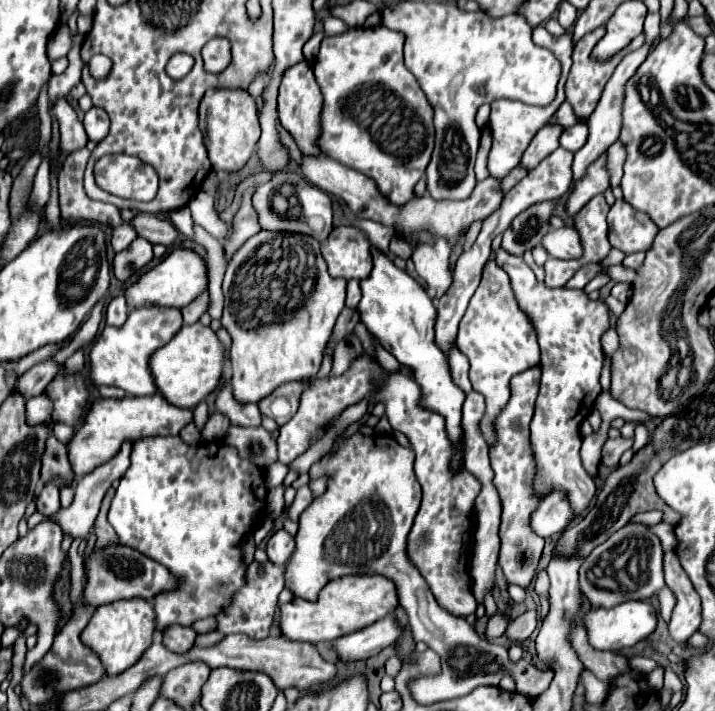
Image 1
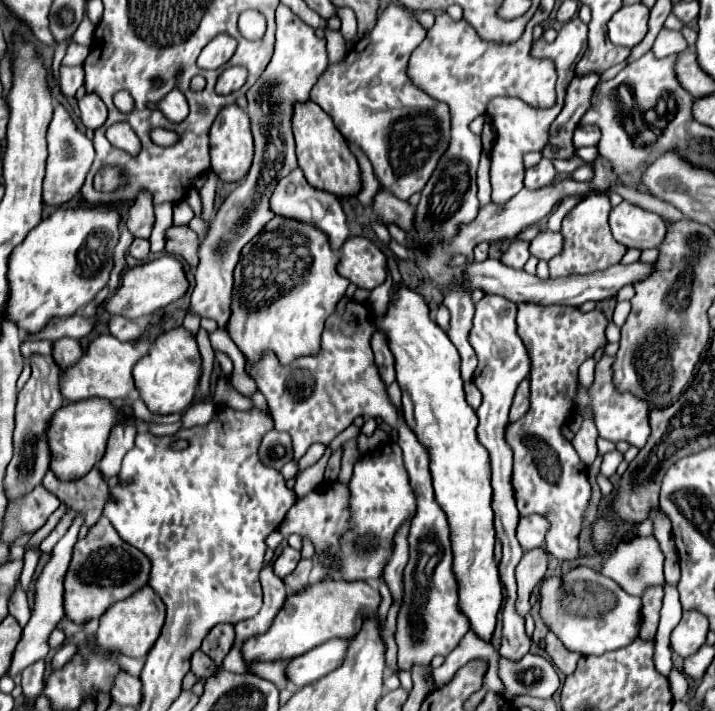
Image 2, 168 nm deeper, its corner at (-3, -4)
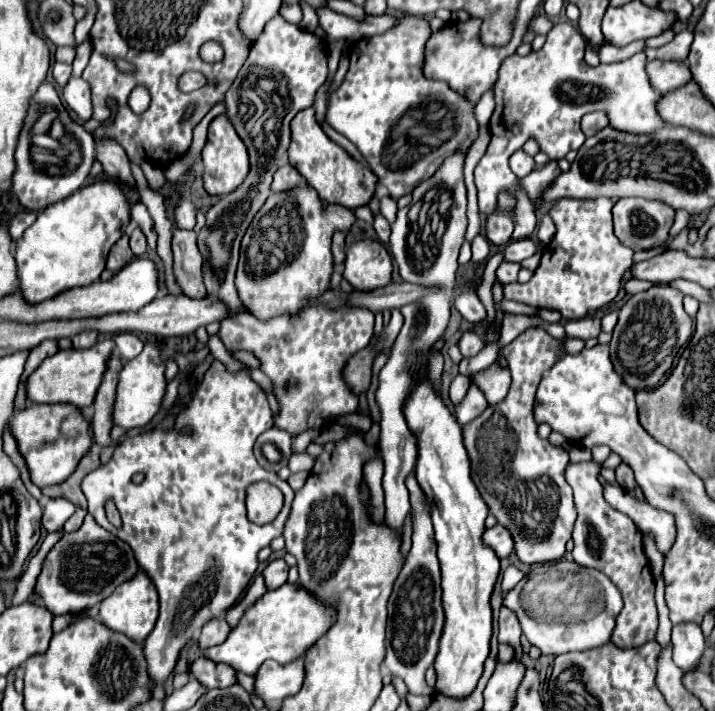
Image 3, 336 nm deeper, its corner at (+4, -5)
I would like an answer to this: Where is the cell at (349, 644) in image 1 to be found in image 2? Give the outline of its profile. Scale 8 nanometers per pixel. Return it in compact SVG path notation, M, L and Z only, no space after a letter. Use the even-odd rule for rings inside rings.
M335 638L335 640L329 640L327 644L313 648L307 654L293 658L287 664L287 678L291 680L291 684L295 688L303 688L337 670L347 656L347 648L349 648L347 642L349 640Z

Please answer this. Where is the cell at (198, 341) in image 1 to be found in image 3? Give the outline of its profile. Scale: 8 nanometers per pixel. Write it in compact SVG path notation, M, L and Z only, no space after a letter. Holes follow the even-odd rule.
M146 343L144 351L126 361L126 365L120 371L118 377L118 387L116 387L116 399L114 399L114 409L112 409L112 423L124 429L134 429L134 427L144 427L152 421L152 417L160 411L162 395L166 391L166 381L164 381L164 369L166 365L160 359L160 347L154 343Z

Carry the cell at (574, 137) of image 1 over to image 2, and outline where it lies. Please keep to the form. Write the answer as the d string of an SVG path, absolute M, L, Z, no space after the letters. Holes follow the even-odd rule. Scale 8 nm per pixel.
M579 126L573 134L573 146L575 150L583 148L583 146L591 146L591 144L597 144L599 142L599 128L595 126Z

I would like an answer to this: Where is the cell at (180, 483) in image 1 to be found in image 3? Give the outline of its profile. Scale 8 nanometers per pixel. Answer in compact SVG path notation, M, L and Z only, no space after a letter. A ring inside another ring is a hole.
M214 359L204 373L202 383L196 387L192 399L180 409L172 429L152 429L150 433L128 437L114 451L112 459L100 469L88 473L82 481L82 491L88 499L88 513L98 525L126 541L140 565L154 581L160 595L160 617L156 627L144 641L144 655L148 661L148 673L162 683L174 673L180 649L192 639L192 633L202 629L204 623L224 615L244 593L254 571L258 569L258 551L268 547L272 539L280 537L290 515L294 491L276 473L264 471L252 453L254 441L260 433L274 425L272 411L266 393L252 381L248 369L230 373L224 363ZM134 473L144 473L146 479L140 485L132 483ZM256 481L268 481L284 493L284 509L276 521L268 525L254 525L246 517L244 495L246 487ZM112 499L122 517L122 527L116 529L106 519L104 505Z

